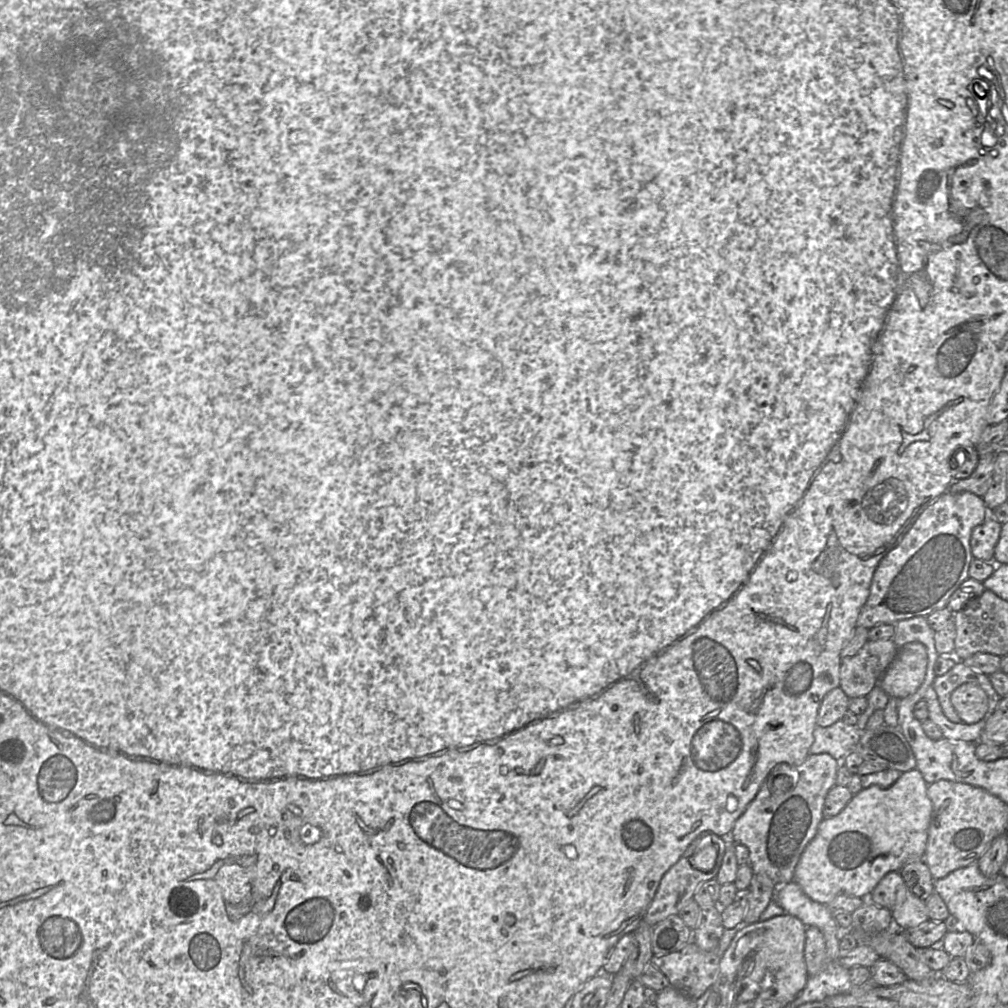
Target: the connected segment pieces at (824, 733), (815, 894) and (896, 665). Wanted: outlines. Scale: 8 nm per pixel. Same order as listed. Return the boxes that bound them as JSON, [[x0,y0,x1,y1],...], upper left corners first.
[[810,720,863,764],[794,769,933,904],[879,642,928,698]]

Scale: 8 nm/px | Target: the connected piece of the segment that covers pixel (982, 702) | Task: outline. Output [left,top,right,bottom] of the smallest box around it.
[951,683,988,724]

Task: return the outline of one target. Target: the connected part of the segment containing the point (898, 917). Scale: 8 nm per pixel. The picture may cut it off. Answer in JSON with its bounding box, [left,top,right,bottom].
[891,886,929,930]

